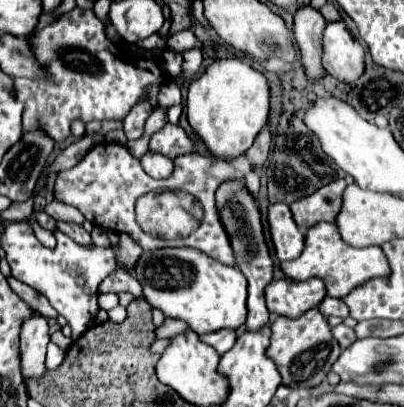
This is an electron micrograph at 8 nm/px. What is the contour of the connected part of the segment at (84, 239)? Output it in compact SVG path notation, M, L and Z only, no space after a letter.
M57 221L57 227L59 231L63 231L65 235L73 237L73 241L77 241L79 245L93 245L91 241L91 235L81 227L81 225L75 225L75 223L63 223L63 221Z

